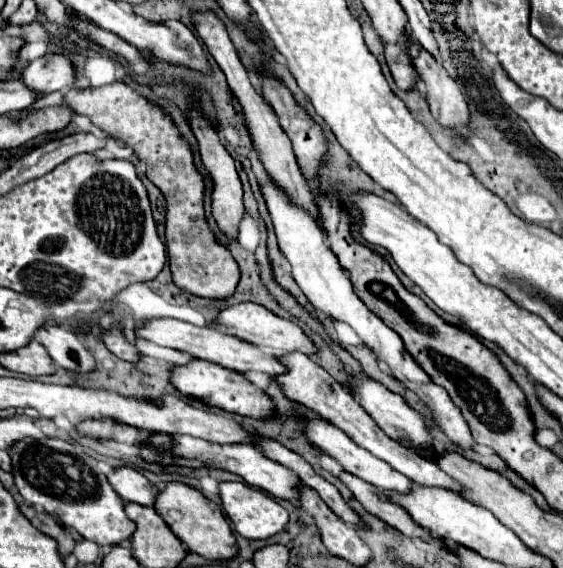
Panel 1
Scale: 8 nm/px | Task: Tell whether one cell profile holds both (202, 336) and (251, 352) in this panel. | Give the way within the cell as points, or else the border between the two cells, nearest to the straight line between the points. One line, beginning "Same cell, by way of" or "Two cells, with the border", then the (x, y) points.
Same cell, by way of (227, 352)

